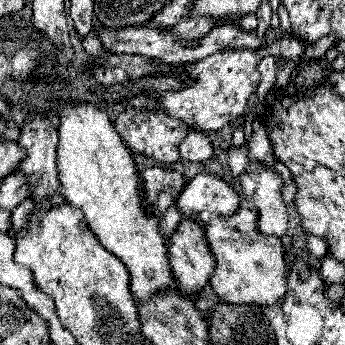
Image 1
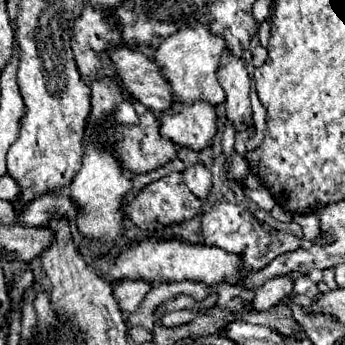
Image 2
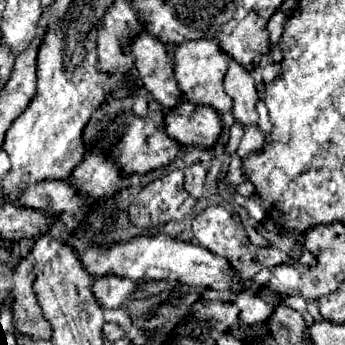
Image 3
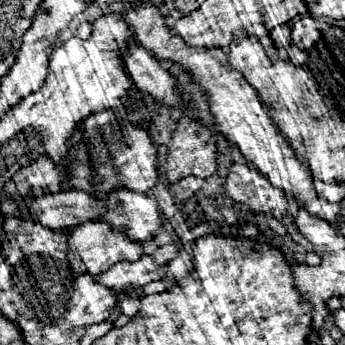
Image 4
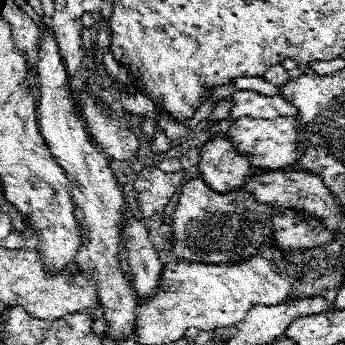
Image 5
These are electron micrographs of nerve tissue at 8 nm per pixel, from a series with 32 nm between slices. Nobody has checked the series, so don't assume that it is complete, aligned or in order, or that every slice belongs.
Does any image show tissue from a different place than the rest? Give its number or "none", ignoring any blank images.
none

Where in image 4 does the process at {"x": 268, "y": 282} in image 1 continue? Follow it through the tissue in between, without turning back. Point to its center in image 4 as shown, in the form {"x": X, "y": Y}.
{"x": 93, "y": 247}

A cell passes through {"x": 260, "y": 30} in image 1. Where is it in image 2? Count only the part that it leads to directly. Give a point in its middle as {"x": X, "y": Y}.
{"x": 302, "y": 285}

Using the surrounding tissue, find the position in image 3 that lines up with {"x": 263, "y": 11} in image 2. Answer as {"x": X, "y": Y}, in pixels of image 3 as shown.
{"x": 282, "y": 27}

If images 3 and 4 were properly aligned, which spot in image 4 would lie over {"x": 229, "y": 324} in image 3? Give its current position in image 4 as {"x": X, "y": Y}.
{"x": 339, "y": 164}

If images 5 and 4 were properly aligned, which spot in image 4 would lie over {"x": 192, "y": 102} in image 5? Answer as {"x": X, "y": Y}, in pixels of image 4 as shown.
{"x": 193, "y": 255}

